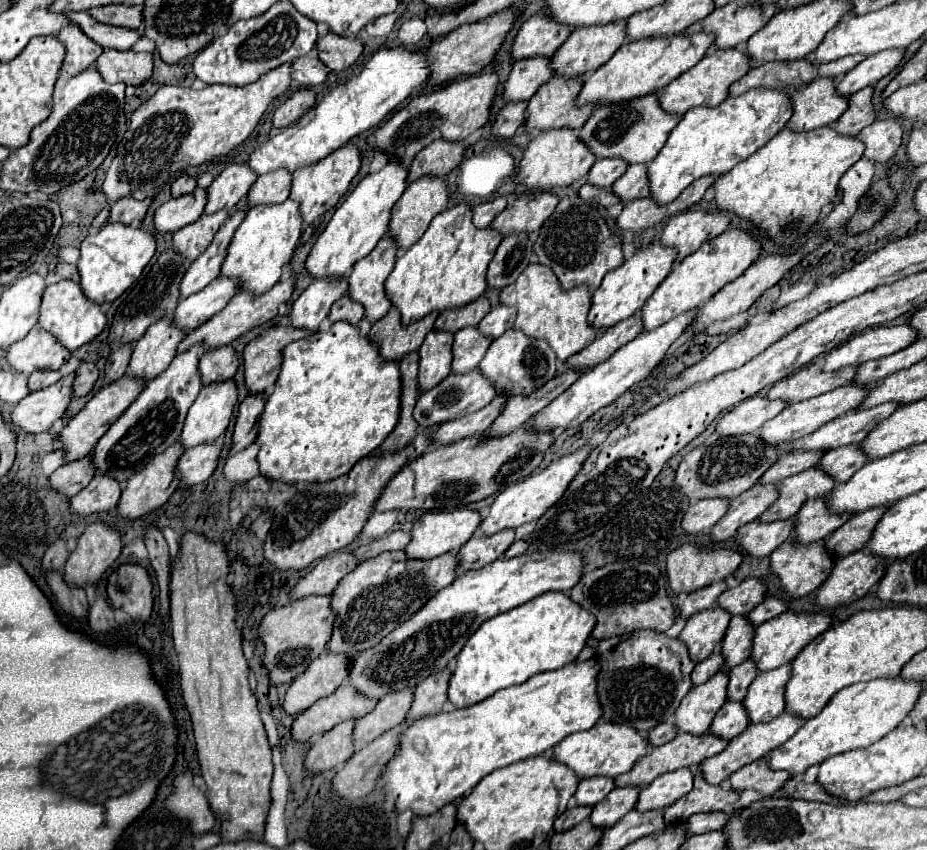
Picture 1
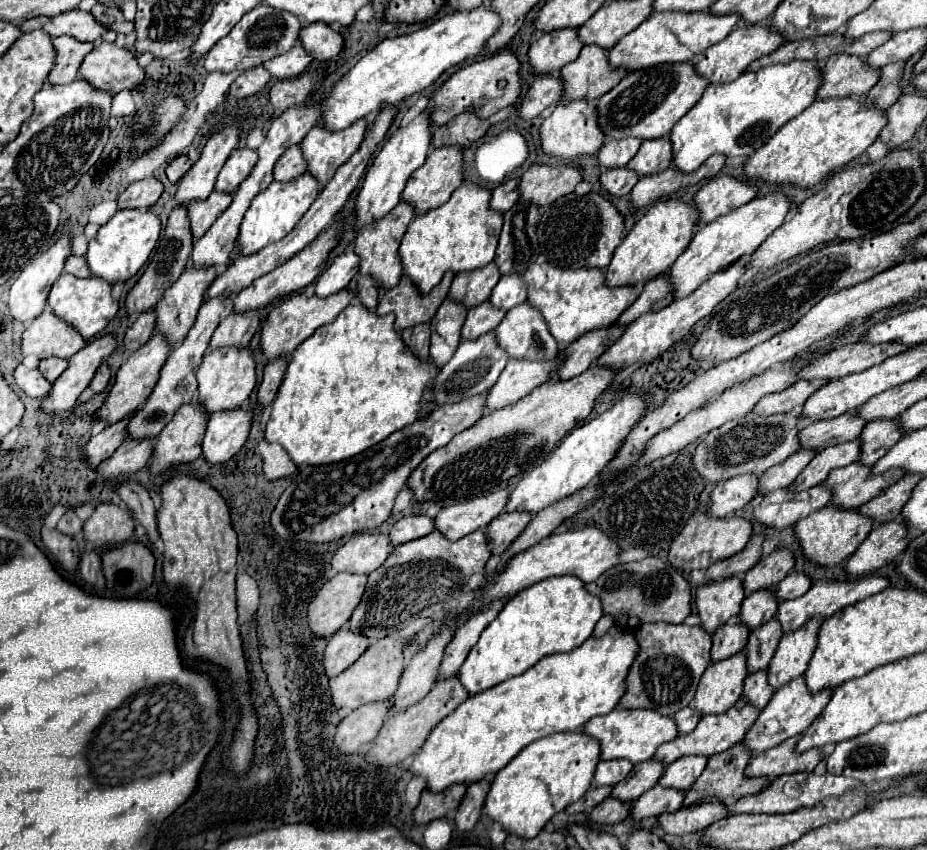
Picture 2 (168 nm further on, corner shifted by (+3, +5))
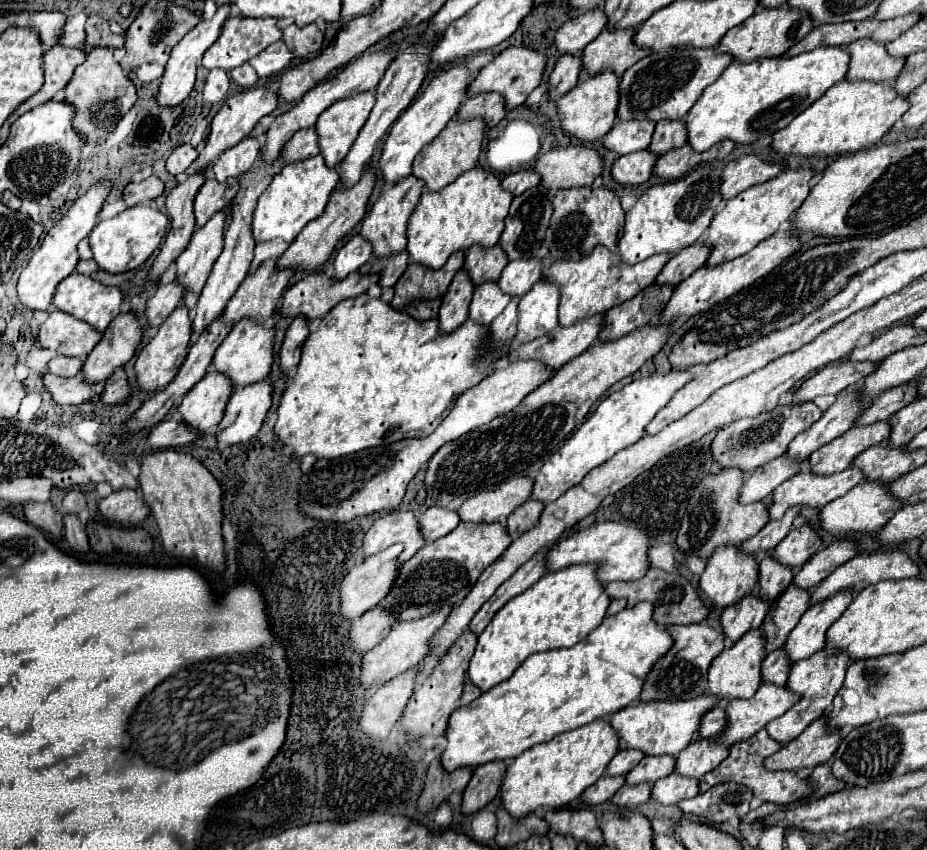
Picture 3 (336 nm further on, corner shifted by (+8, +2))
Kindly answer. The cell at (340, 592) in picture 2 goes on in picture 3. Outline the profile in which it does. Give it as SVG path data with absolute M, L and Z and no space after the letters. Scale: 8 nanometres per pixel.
M393 544L387 550L381 550L373 556L367 556L363 560L363 564L355 566L345 580L341 582L341 612L345 618L355 620L359 616L363 616L367 610L375 608L385 596L387 590L391 590L391 582L395 582L395 574L399 574L399 554L403 552L403 544Z

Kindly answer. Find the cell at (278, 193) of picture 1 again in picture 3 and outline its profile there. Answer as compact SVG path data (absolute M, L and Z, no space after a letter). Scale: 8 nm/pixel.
M315 128L299 130L285 146L283 146L283 158L285 162L297 162L303 158L311 158L319 154L319 136L315 134Z

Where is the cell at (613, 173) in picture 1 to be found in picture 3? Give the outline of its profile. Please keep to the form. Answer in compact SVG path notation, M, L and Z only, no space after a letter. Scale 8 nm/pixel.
M617 122L605 136L605 146L619 156L645 150L651 144L655 122Z

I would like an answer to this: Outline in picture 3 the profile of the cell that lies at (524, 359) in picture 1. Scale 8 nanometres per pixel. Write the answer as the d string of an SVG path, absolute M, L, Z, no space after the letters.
M539 280L519 302L519 320L515 342L531 342L551 332L557 326L559 284L551 280Z

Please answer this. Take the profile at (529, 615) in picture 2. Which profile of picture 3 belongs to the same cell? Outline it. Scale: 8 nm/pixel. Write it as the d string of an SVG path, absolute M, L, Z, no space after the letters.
M579 564L557 572L547 572L529 590L511 598L491 618L481 632L475 654L469 664L469 676L475 686L489 690L499 682L511 678L511 674L537 652L555 648L569 648L581 642L607 614L611 598L605 592L605 584L597 578L599 564Z

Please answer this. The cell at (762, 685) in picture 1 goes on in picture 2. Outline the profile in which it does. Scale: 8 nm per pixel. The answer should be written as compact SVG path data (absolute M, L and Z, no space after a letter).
M810 621L806 623L802 629L784 635L778 643L778 649L772 657L772 663L768 665L768 685L778 691L780 687L784 687L786 683L790 683L792 679L800 677L806 667L808 661L812 657L812 651L816 649L816 633L818 633L820 621Z

